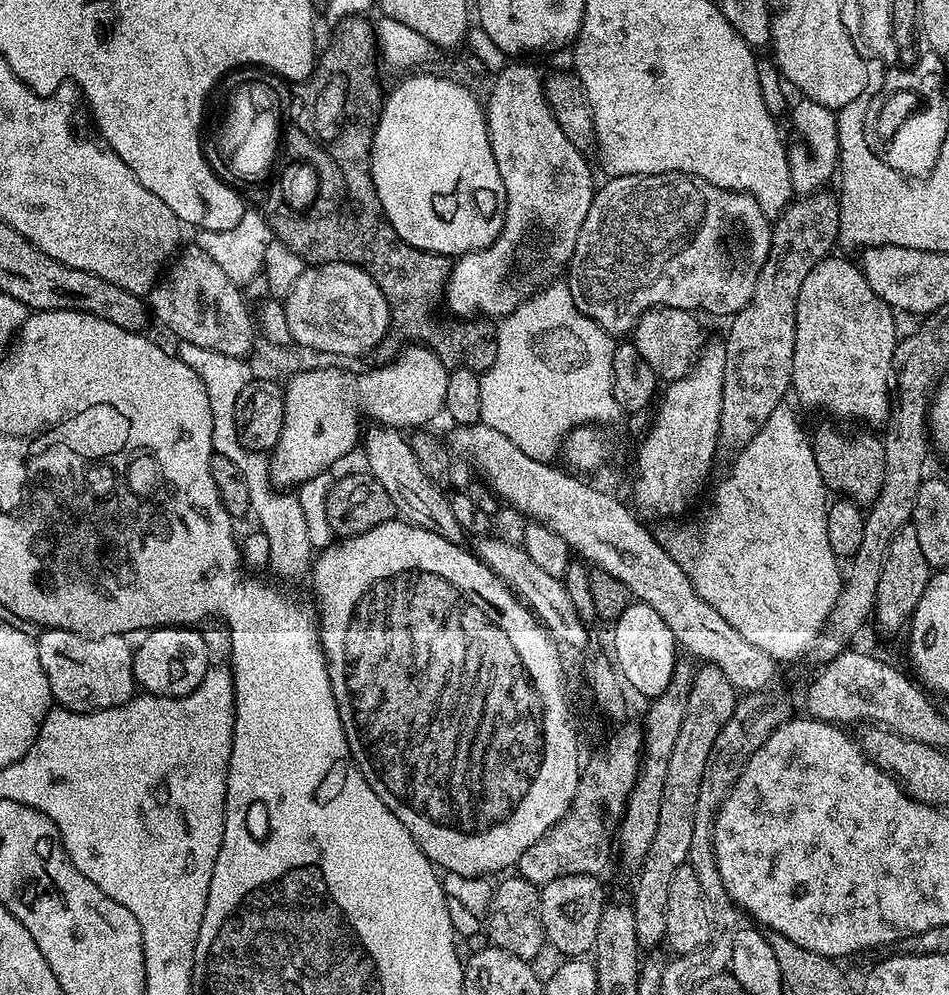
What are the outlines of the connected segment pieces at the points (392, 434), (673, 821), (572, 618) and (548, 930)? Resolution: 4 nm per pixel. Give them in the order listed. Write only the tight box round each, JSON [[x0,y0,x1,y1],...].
[[362,426,465,544],[630,664,738,949],[474,534,588,645],[540,876,606,958]]

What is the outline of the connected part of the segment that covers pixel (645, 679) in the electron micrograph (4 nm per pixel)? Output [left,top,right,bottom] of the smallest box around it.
[611,602,678,698]

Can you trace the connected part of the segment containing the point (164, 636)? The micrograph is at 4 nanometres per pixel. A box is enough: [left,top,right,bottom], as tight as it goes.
[132,626,210,696]

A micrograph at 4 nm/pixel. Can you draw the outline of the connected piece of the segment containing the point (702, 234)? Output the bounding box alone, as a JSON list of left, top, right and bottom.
[566,172,772,338]

